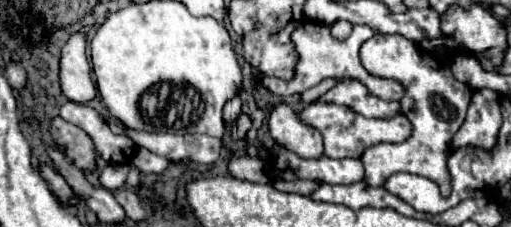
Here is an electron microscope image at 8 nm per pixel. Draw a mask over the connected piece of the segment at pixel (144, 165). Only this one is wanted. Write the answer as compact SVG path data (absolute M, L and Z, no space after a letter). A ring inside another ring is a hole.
M137 148L135 150L135 156L131 160L141 172L155 172L155 174L161 174L165 168L167 168L167 158L161 158L145 148Z

